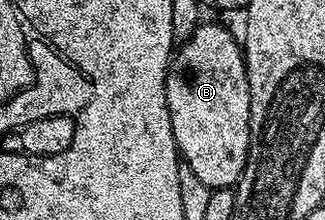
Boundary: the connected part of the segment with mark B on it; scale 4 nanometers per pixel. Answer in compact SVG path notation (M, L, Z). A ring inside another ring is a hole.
M201 22L194 30L194 34L190 34L190 38L179 45L168 70L166 102L170 110L170 122L172 123L176 151L179 152L181 161L188 164L190 170L194 170L194 174L198 174L199 180L206 182L208 188L232 188L239 181L241 174L244 173L244 167L248 161L248 147L250 146L250 82L248 81L248 68L244 64L244 50L241 41L237 37L236 40L232 37L230 29L223 28L220 24Z

